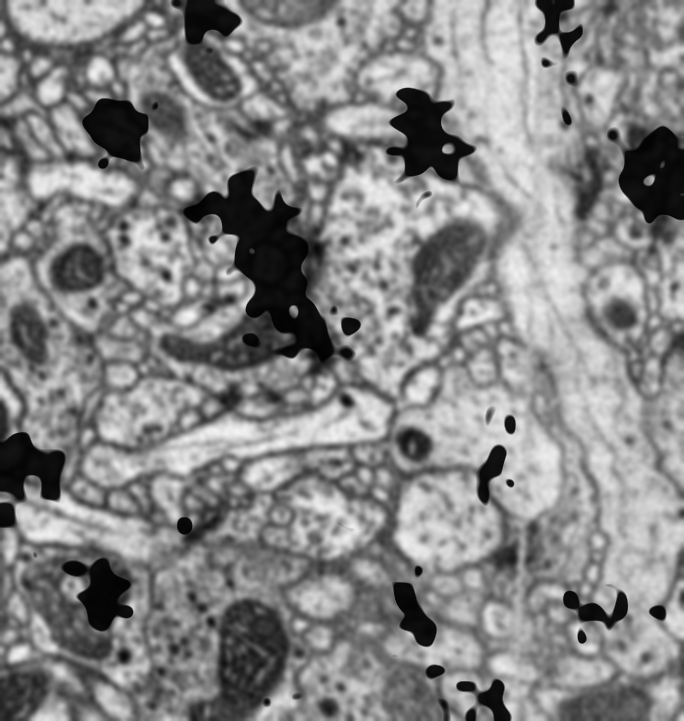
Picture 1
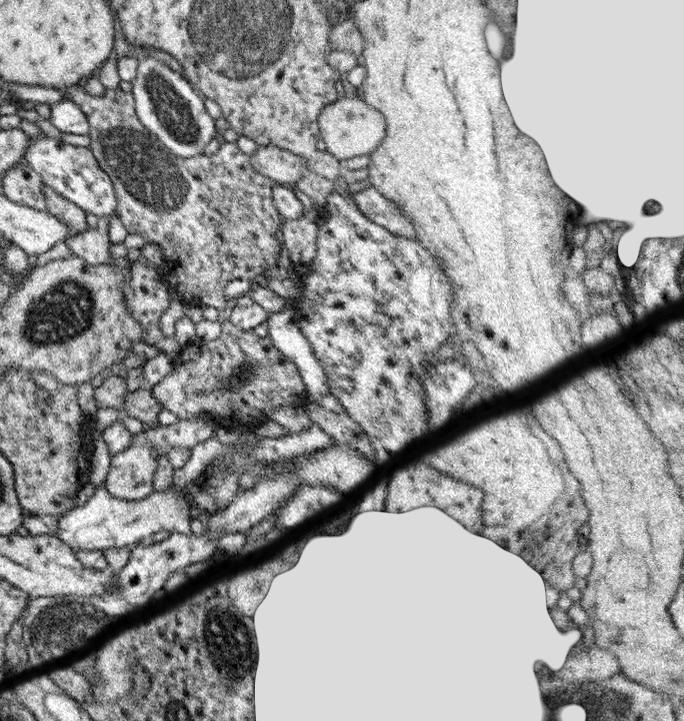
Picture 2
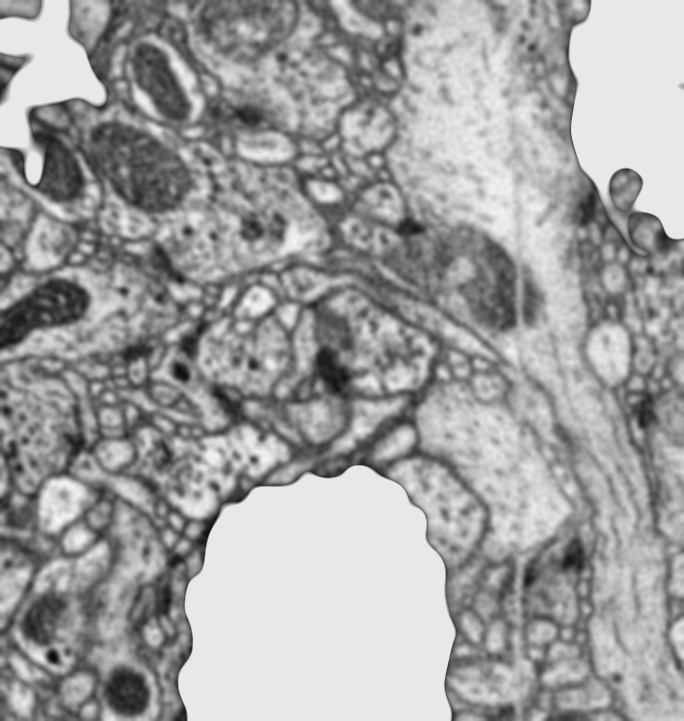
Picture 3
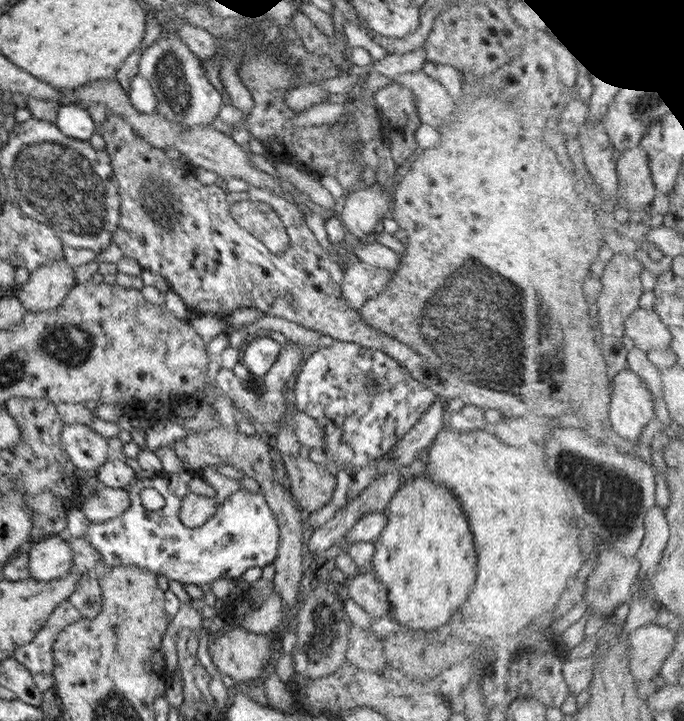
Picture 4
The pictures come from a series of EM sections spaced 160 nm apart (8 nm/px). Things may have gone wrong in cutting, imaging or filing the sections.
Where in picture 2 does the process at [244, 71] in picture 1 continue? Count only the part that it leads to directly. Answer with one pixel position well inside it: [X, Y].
[166, 105]

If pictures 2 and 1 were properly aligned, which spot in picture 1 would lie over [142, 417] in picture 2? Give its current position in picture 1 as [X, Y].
[148, 368]

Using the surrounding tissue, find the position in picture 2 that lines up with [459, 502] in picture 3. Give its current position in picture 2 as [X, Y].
[452, 487]

